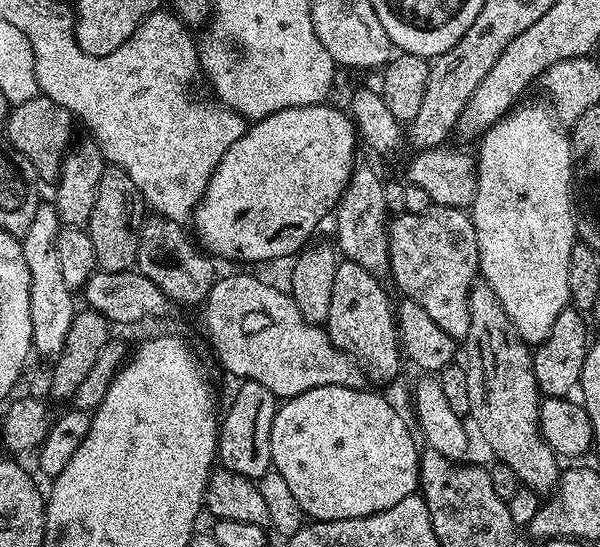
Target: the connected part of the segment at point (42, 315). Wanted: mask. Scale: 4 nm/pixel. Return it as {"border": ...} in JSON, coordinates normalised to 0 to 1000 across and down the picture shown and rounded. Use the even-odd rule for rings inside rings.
{"border":[[[67,369],[55,391],[48,420],[35,435],[42,486],[48,486],[48,581],[55,589],[52,627],[60,645],[90,654],[108,633],[108,611],[115,611],[115,589],[122,589],[128,558],[122,530],[108,523],[102,484],[95,473],[95,428],[102,411],[90,371]]]}

